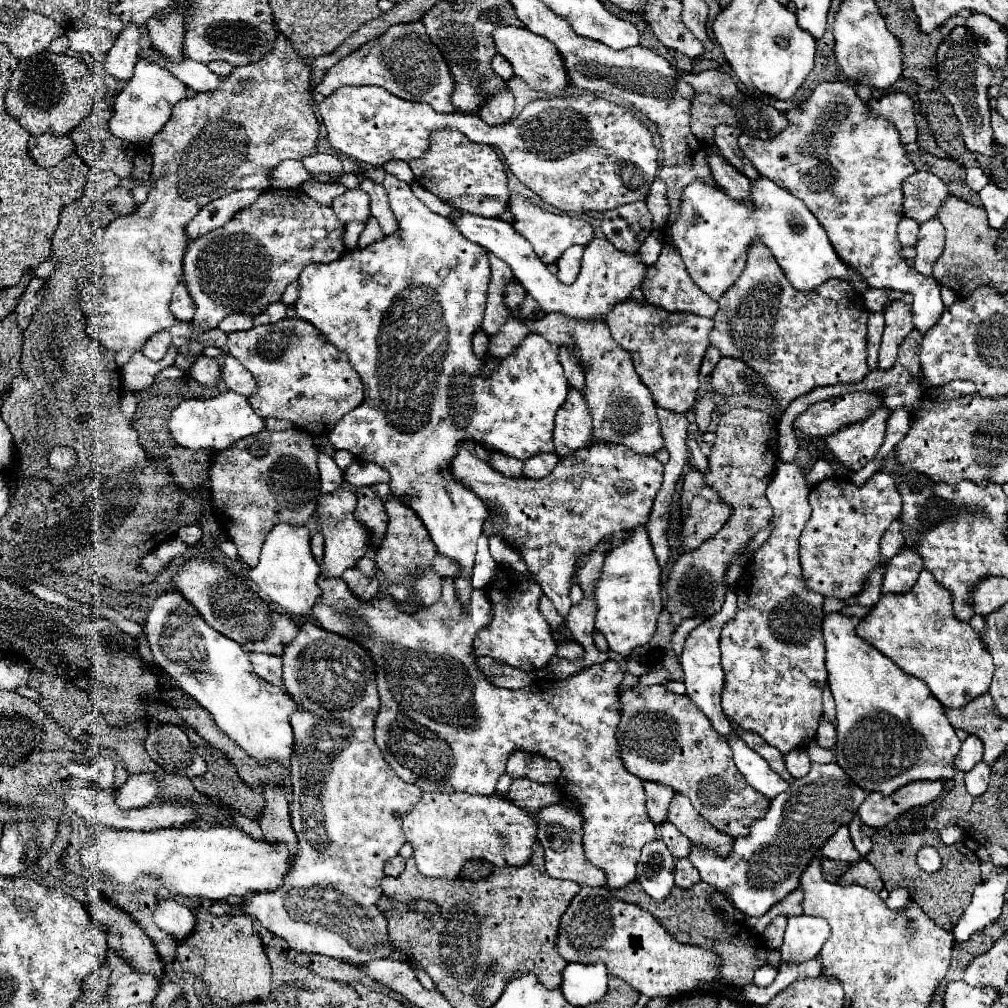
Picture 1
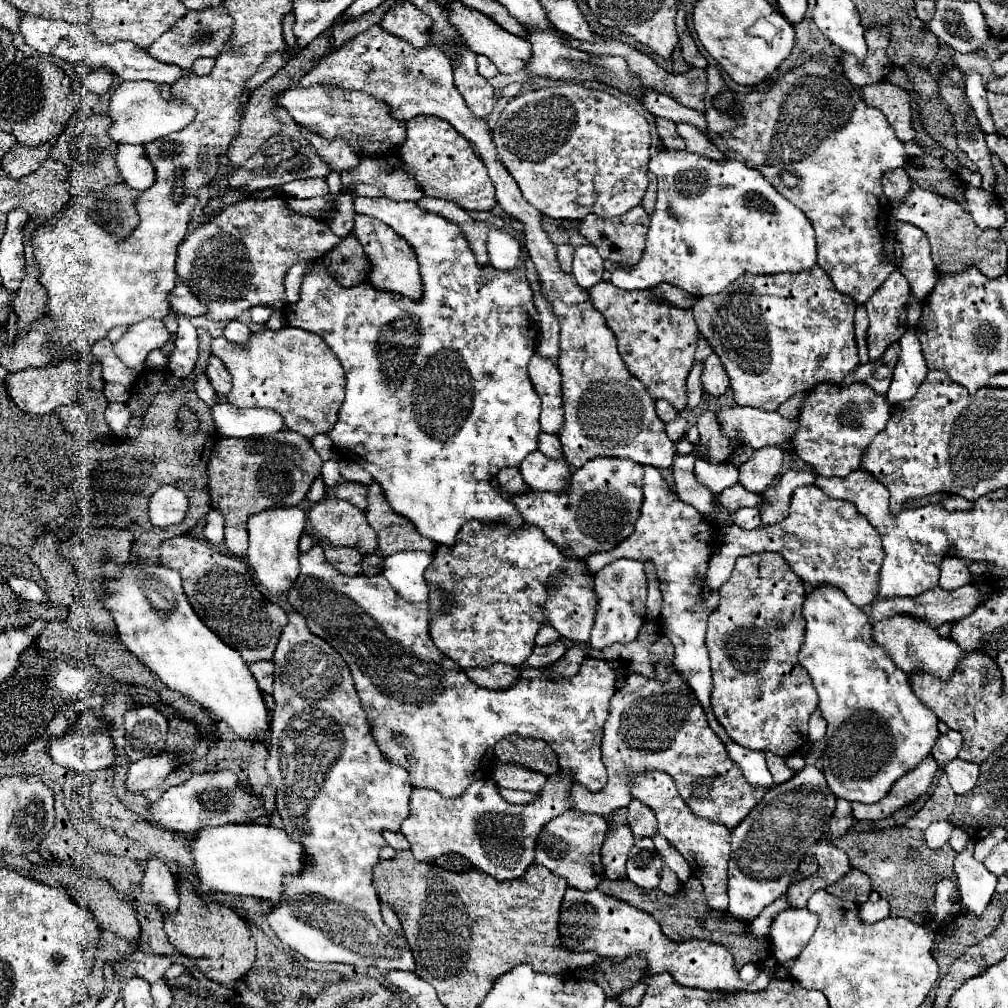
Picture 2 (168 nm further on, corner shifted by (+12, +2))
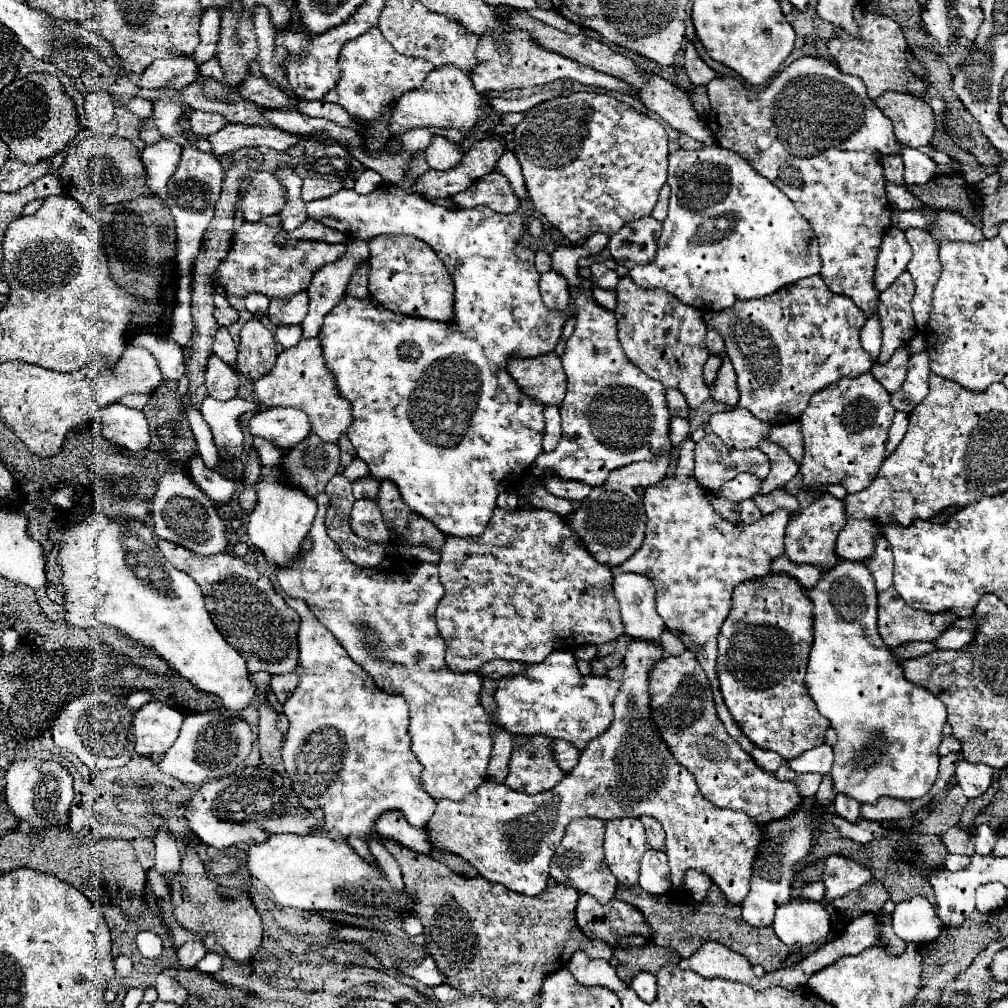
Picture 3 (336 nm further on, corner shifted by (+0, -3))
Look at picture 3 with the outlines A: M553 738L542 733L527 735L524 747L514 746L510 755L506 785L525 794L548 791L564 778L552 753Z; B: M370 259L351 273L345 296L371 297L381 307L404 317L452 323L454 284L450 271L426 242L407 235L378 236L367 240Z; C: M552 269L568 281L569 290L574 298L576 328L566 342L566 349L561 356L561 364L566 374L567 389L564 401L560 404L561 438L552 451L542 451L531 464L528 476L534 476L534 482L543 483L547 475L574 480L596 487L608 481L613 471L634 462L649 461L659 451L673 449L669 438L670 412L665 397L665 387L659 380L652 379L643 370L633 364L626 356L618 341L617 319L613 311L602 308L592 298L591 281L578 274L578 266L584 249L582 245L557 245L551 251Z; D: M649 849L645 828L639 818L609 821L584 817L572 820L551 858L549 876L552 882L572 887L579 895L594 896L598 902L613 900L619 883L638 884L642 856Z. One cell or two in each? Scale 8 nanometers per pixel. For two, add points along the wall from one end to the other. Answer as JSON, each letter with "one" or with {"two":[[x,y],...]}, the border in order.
{"A":"one","B":{"two":[[369,261],[367,275],[369,296]]},"C":"one","D":{"two":[[607,821],[602,842],[603,859],[618,883]]}}

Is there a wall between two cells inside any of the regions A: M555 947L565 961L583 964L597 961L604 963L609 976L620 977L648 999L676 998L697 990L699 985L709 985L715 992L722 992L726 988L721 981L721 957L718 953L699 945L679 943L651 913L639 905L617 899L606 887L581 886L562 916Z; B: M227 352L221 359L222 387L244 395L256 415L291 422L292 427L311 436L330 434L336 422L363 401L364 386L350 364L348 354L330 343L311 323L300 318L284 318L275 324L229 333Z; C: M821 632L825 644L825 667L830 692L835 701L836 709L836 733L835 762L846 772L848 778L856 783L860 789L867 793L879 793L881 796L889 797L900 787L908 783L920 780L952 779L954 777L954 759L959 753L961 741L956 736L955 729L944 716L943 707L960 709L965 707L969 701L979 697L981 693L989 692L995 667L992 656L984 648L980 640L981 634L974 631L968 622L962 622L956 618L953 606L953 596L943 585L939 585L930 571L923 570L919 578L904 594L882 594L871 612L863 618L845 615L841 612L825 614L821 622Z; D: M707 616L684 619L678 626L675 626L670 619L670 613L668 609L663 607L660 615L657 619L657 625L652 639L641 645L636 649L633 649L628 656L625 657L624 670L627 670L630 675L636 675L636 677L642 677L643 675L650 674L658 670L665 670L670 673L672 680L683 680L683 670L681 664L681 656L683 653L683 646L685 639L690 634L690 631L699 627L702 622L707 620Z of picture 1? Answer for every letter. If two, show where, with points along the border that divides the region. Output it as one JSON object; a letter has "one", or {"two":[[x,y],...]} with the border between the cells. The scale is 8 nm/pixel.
{"A":"one","B":{"two":[[227,354],[229,353],[233,356],[252,375],[255,381],[256,389],[247,398]]},"C":{"two":[[863,618],[856,627],[857,634],[889,657],[903,670],[919,678],[943,706]]},"D":{"two":[[675,626],[670,643],[675,656],[680,662]]}}

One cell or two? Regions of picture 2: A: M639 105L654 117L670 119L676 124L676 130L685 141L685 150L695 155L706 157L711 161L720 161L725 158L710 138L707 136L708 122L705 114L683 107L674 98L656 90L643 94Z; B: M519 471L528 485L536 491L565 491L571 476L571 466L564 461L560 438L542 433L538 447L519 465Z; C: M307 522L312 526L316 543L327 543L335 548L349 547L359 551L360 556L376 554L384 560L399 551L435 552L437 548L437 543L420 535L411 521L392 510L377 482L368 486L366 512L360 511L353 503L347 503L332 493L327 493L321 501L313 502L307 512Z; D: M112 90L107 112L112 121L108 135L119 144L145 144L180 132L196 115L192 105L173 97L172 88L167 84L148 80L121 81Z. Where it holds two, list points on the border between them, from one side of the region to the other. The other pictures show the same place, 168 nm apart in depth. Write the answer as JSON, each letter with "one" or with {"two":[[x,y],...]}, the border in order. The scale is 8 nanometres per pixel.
{"A":{"two":[[676,124],[688,122],[706,135]]},"B":{"two":[[537,450],[541,451],[548,458],[563,460]]},"C":{"two":[[365,512],[367,523],[376,536],[375,553]]},"D":"one"}

